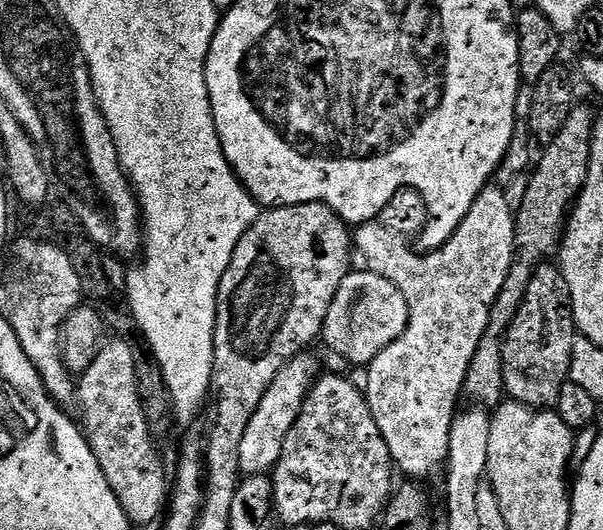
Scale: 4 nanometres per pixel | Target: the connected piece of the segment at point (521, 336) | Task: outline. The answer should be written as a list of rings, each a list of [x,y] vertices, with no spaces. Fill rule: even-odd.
[[[544,264],[539,266],[525,288],[521,306],[513,316],[513,322],[507,329],[503,339],[503,388],[506,397],[522,406],[532,408],[551,408],[556,405],[559,389],[568,381],[568,366],[573,352],[573,344],[577,337],[575,318],[571,314],[571,297],[569,284],[565,284],[565,276],[558,265]]]

